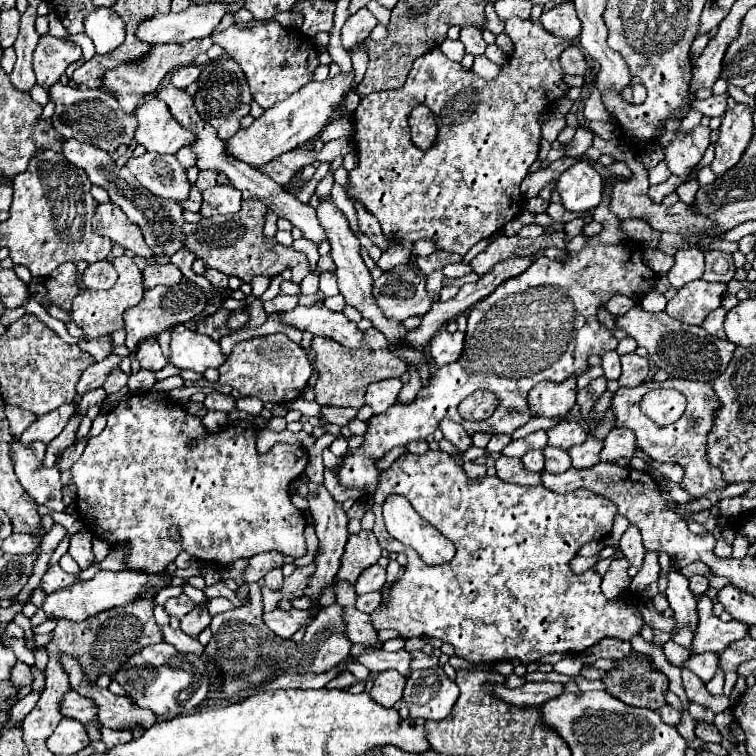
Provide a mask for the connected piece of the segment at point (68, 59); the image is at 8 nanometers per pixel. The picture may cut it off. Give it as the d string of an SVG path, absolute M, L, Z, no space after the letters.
M45 34L39 38L39 44L33 52L33 70L37 76L37 84L45 90L59 80L59 76L67 70L71 62L81 58L81 48L71 40L53 38Z

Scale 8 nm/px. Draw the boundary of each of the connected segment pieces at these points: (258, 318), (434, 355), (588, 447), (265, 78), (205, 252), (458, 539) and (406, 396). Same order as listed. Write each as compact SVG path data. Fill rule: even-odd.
M255 298L245 310L249 310L249 326L243 326L243 328L257 328L257 326L265 324L267 312L263 308L263 300L261 298Z
M439 330L429 342L431 360L437 366L445 366L445 364L455 362L461 356L461 350L463 350L463 336L465 336L463 332L449 334L445 330Z
M589 436L583 444L569 448L567 454L571 456L573 468L593 468L599 462L601 448L603 448L603 442L595 440L595 436Z
M273 20L253 22L253 26L233 24L221 32L215 30L211 38L245 70L253 98L265 110L305 86L311 80L315 66L319 64L317 50L305 34L301 36L299 30L285 30Z
M243 200L241 210L231 216L213 216L201 218L197 224L185 224L185 248L193 252L199 260L205 262L207 268L221 270L227 276L239 276L243 282L251 282L253 276L277 276L285 268L291 268L291 281L299 284L309 272L309 262L303 252L295 248L285 248L277 244L277 240L269 240L263 236L265 222L265 204Z
M429 450L423 456L405 454L395 460L389 470L383 470L373 500L373 512L377 516L373 534L379 544L389 552L403 552L407 556L405 574L381 592L381 604L369 614L373 628L377 630L395 628L403 638L439 638L453 644L455 654L467 662L519 658L523 664L529 664L553 652L579 654L605 636L631 640L631 636L639 634L643 626L643 618L631 598L607 600L601 594L601 576L595 570L587 570L579 576L569 570L569 560L577 556L577 550L585 542L601 540L611 532L617 506L613 506L609 498L601 498L585 488L571 494L555 494L541 484L519 486L503 482L497 476L485 476L481 482L471 480L449 454ZM389 494L405 496L429 524L457 546L457 554L451 562L427 566L413 548L407 548L387 534L381 506Z
M407 366L407 370L409 370L411 378L408 383L403 385L399 393L398 402L401 402L402 404L412 402L415 399L415 396L417 396L417 390L421 388L421 378L419 378L417 368L415 368L415 366Z

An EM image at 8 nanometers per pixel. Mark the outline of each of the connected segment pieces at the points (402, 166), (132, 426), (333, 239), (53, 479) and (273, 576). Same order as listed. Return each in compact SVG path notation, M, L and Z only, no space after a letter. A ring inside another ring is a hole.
M511 18L505 22L505 34L511 36L511 42L517 42L517 48L513 50L513 54L509 56L509 62L507 66L501 70L501 74L493 80L493 82L485 82L483 78L479 78L473 70L465 70L459 62L453 62L449 60L439 48L433 48L429 52L425 52L425 56L417 58L413 62L413 68L407 76L407 82L399 88L399 90L383 90L371 98L363 98L353 114L353 144L355 144L355 150L359 154L359 164L349 172L349 178L351 178L351 192L355 194L355 198L369 210L377 216L379 224L381 224L381 230L383 234L389 238L389 240L409 240L409 242L417 242L421 238L431 238L437 246L437 250L453 250L457 254L467 254L479 240L487 238L487 236L493 236L497 230L501 230L509 220L513 220L519 212L521 212L521 206L523 206L523 196L519 192L519 186L523 182L523 178L527 176L529 172L529 166L537 160L537 152L539 152L539 140L541 140L541 126L537 124L537 114L547 110L557 98L561 98L567 90L567 84L561 80L563 76L563 70L557 62L557 56L561 54L563 48L571 46L569 40L563 40L563 38L557 38L553 34L549 34L539 22L531 22L531 20L521 20L521 18ZM471 90L471 96L469 98L461 98L465 96L467 92ZM415 102L421 102L425 106L431 108L431 112L435 114L435 118L441 118L441 130L437 132L437 138L433 142L431 148L427 150L421 150L417 148L413 142L411 142L411 134L409 134L409 124L407 124L407 116L411 112L411 108L415 106Z
M137 392L131 394L129 398L121 400L115 408L109 410L107 414L107 426L105 430L97 436L91 438L85 446L83 456L73 464L71 468L71 476L73 476L73 484L77 486L77 514L83 522L83 526L95 536L101 538L103 542L107 542L111 548L117 546L125 546L127 548L127 556L125 556L125 564L129 570L143 570L143 572L163 572L181 550L193 554L199 560L207 560L207 562L221 562L221 564L231 564L239 558L251 558L255 554L261 552L271 552L271 550L279 550L287 556L303 556L307 553L306 540L304 531L307 526L306 519L303 518L301 510L297 510L291 500L289 500L289 492L287 486L291 480L299 478L309 462L309 456L303 448L293 446L293 444L275 444L271 450L267 450L265 454L257 454L255 450L257 446L257 432L251 428L241 428L241 426L227 426L221 432L207 432L203 426L203 420L199 416L193 416L189 412L185 412L177 402L169 400L167 396L159 396L155 398L151 392ZM169 526L177 526L179 534L181 534L181 542L175 542L169 538L167 528Z
M321 200L321 206L317 208L317 216L319 216L319 222L321 226L327 230L327 236L329 236L329 242L331 242L331 258L335 262L337 284L340 293L343 295L345 302L355 306L357 310L361 310L363 318L369 318L373 322L373 326L377 330L381 330L389 344L399 344L401 338L405 336L405 328L401 322L391 322L383 316L383 312L377 308L375 300L373 300L373 294L371 294L371 286L373 286L373 278L359 254L361 246L359 246L359 240L355 238L355 234L351 232L349 224L347 224L347 218L345 214L331 202L331 200Z
M13 440L11 454L13 454L15 474L21 486L25 488L25 492L29 492L31 498L35 498L39 504L47 506L49 510L65 512L67 506L61 500L63 484L59 480L59 470L41 468L45 444L31 442L29 446L21 446L19 440Z
M273 568L269 574L265 574L265 586L269 586L271 590L277 590L277 588L281 588L281 584L283 584L283 572L281 572L281 568Z

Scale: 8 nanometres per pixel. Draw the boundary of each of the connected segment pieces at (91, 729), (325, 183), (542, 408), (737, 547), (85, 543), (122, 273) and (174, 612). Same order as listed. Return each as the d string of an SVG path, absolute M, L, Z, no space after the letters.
M75 690L67 692L61 700L61 714L79 720L81 724L87 726L89 738L99 740L99 730L97 730L97 704L89 698L81 698Z
M329 170L326 176L318 183L315 190L316 194L321 198L329 198L331 196L331 189L333 184L333 173Z
M567 378L565 382L539 382L529 392L529 406L537 416L563 418L575 404L577 382Z
M737 533L732 543L732 547L733 547L732 556L734 558L745 557L747 554L748 546L749 544L747 539L744 536Z
M81 530L81 532L71 534L69 554L71 554L71 558L81 566L81 570L85 570L87 566L91 566L91 564L93 564L91 540L93 540L93 536L91 536L87 530Z
M129 256L115 258L115 268L117 268L119 278L117 278L117 282L115 282L113 288L109 288L109 290L89 290L89 288L83 288L79 284L79 294L73 298L73 308L71 308L73 322L89 338L107 336L107 334L113 334L117 328L123 328L123 312L127 308L131 308L131 306L137 306L137 302L141 302L141 298L143 298L141 272L133 264L133 260Z
M181 594L179 598L169 598L169 600L163 604L163 608L165 608L165 612L167 612L169 616L179 616L179 618L183 618L189 610L195 608L195 602L191 602L185 594Z

